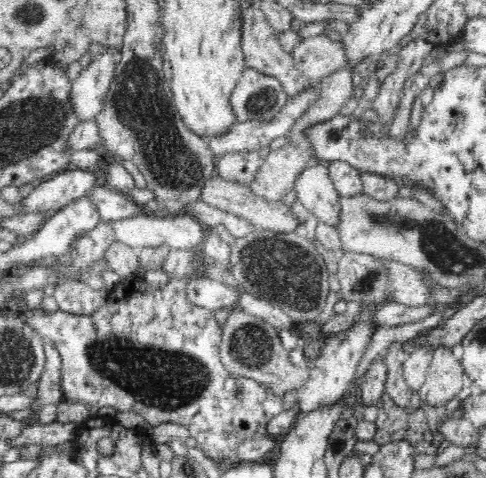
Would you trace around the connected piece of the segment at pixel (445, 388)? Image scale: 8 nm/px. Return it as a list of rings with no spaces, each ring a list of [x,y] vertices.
[[[438,347],[434,351],[426,382],[417,391],[420,400],[432,408],[442,408],[467,384],[461,360],[450,349]]]

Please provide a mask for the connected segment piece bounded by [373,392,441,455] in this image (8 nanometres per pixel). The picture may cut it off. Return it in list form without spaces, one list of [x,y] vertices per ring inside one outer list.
[[[386,392],[377,400],[376,405],[378,407],[378,418],[375,421],[377,432],[373,440],[380,445],[380,448],[388,446],[388,444],[394,444],[398,440],[406,440],[416,450],[416,454],[435,454],[441,437],[437,432],[431,432],[428,428],[427,418],[423,410],[418,408],[412,413],[403,409],[396,405],[394,399]]]

